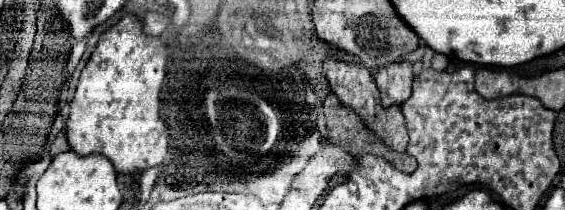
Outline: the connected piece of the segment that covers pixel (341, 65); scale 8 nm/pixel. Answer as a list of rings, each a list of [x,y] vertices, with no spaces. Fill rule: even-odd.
[[[327,58],[327,62],[323,64],[325,76],[331,84],[331,90],[339,96],[339,100],[349,106],[351,110],[355,110],[359,116],[363,116],[367,120],[367,126],[377,132],[379,138],[383,138],[383,142],[387,142],[393,150],[397,152],[405,152],[409,136],[407,136],[407,128],[405,128],[405,118],[401,112],[401,106],[391,106],[391,108],[383,108],[381,106],[381,94],[379,88],[375,86],[375,78],[371,74],[371,70],[367,70],[365,66],[359,64],[347,64],[339,58]]]

